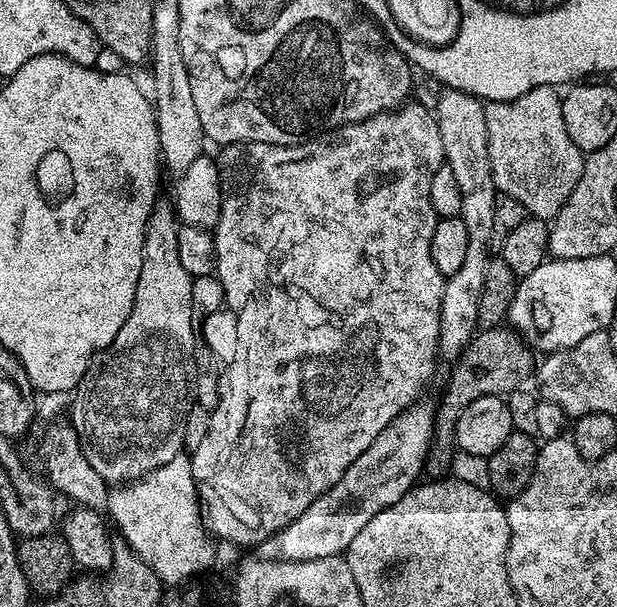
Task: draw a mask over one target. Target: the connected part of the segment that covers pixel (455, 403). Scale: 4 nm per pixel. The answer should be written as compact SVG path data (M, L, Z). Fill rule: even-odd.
M496 327L494 329L484 329L476 332L471 338L471 342L463 349L462 355L454 360L455 367L451 371L451 375L447 379L447 386L443 389L443 398L440 399L439 405L435 410L435 436L431 442L431 449L427 452L427 464L425 473L428 478L439 479L450 470L451 460L457 452L455 444L455 424L457 419L461 419L461 411L465 411L465 407L469 407L469 403L473 403L482 397L490 397L492 395L506 395L512 393L524 384L523 381L527 376L532 376L533 370L537 365L537 357L530 345L510 327Z

